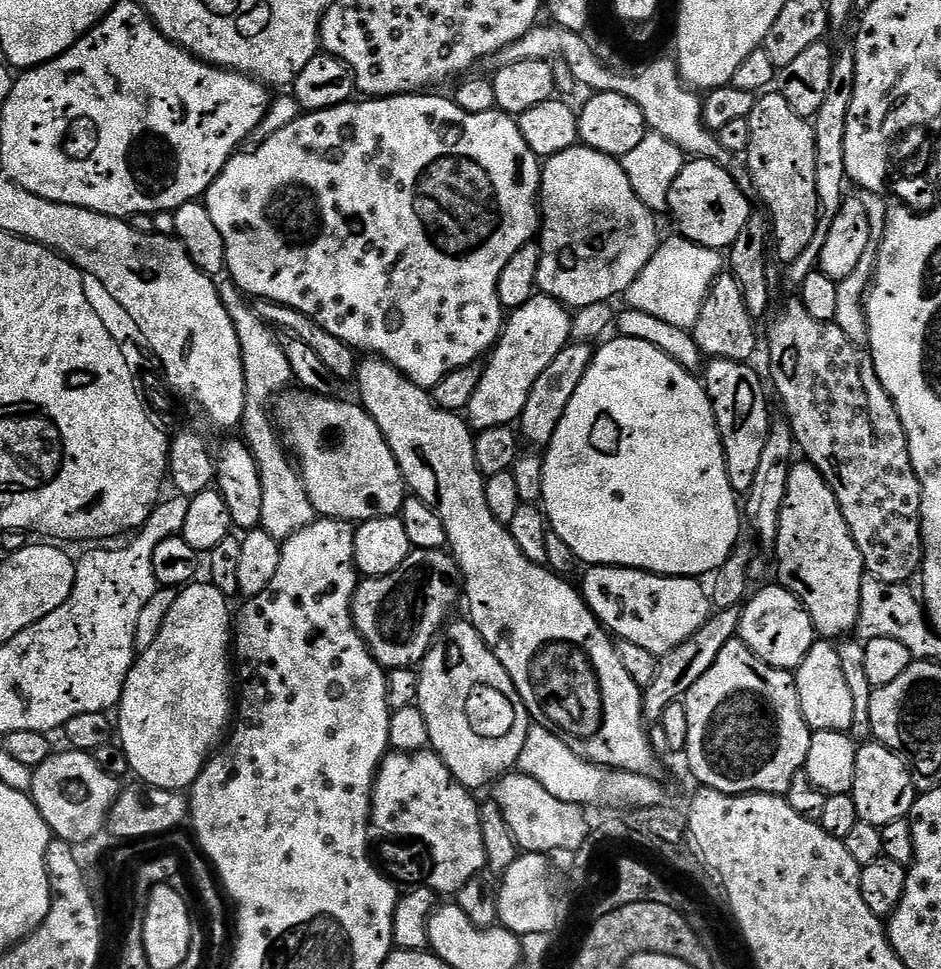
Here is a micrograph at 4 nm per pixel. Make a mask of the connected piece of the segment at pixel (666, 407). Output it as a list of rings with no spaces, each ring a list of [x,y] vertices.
[[[617,335],[616,340],[605,339],[603,343],[595,349],[592,361],[589,362],[589,368],[585,372],[585,376],[581,382],[578,383],[578,388],[569,400],[569,405],[566,406],[565,414],[561,418],[557,426],[556,433],[552,436],[551,442],[546,447],[543,453],[544,458],[544,494],[542,497],[542,511],[548,517],[548,522],[551,531],[556,532],[561,536],[562,541],[566,542],[566,546],[570,548],[572,554],[577,561],[585,560],[585,565],[599,566],[601,564],[610,564],[618,568],[640,568],[644,572],[657,572],[659,576],[690,576],[693,578],[704,578],[704,575],[715,573],[717,570],[724,567],[729,560],[732,559],[734,553],[737,551],[738,545],[736,543],[740,540],[740,522],[742,524],[742,504],[738,499],[738,494],[732,489],[732,483],[728,477],[728,463],[724,457],[724,443],[720,441],[720,431],[716,425],[716,415],[712,409],[712,400],[708,397],[708,390],[704,387],[699,379],[696,380],[689,369],[682,367],[674,358],[667,356],[658,346],[654,346],[645,340],[638,338],[626,338],[625,336]]]

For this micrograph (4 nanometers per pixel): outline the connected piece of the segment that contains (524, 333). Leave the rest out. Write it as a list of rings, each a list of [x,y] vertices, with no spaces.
[[[537,294],[531,300],[527,300],[521,308],[515,309],[507,317],[500,339],[491,353],[492,361],[480,373],[480,381],[474,390],[474,398],[470,398],[466,409],[466,419],[473,429],[503,428],[512,426],[521,419],[530,397],[531,387],[538,381],[538,376],[543,370],[554,362],[562,349],[567,347],[572,340],[572,316],[569,309],[558,300],[552,300],[549,296]]]

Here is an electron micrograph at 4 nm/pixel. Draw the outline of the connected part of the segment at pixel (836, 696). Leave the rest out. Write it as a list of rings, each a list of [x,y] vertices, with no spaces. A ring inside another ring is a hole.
[[[828,638],[817,639],[800,667],[795,669],[794,675],[802,714],[809,728],[817,732],[851,733],[854,722],[854,694],[850,694],[850,685],[842,675],[842,658],[838,658],[836,644]]]

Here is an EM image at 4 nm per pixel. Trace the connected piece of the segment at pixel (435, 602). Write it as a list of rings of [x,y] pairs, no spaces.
[[[418,548],[398,570],[385,576],[369,576],[357,583],[352,596],[352,621],[381,668],[412,668],[428,655],[440,627],[441,632],[445,627],[444,619],[459,600],[461,603],[462,577],[455,556],[438,548]]]

